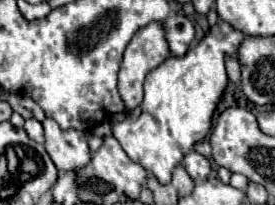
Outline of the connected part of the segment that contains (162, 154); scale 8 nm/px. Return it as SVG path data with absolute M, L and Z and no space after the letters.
M219 19L209 33L193 49L189 49L183 57L169 57L159 67L149 71L145 77L145 101L129 113L127 119L111 123L111 131L115 139L121 143L123 151L139 165L143 165L151 175L159 179L159 183L169 183L171 173L175 165L183 161L183 157L191 151L191 147L199 141L203 141L211 131L211 117L217 109L217 103L221 101L225 89L227 89L227 71L225 69L225 57L237 57L239 45L245 39L245 35L229 25L227 21Z

